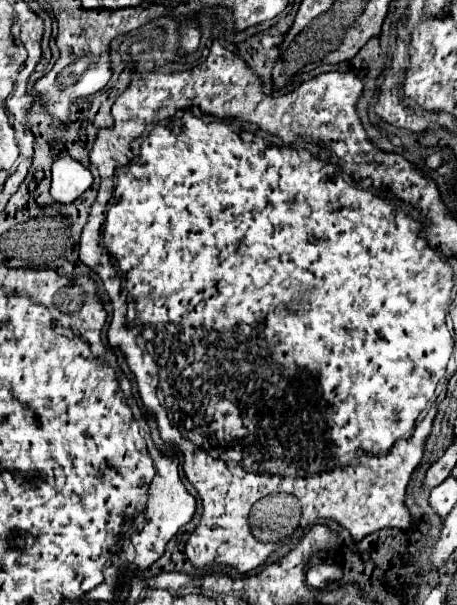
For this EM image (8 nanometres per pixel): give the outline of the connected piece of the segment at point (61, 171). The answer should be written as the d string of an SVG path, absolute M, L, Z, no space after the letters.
M63 156L53 162L51 196L57 204L73 204L93 184L91 172L77 160Z

